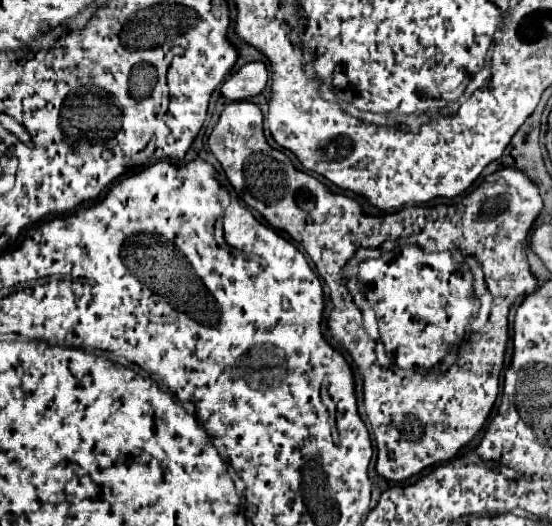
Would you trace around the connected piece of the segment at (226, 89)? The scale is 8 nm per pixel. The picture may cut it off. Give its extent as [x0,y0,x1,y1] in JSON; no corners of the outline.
[221,62,267,102]

